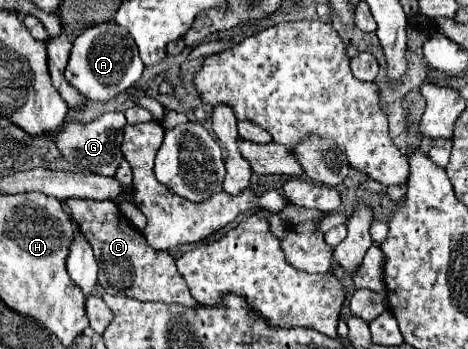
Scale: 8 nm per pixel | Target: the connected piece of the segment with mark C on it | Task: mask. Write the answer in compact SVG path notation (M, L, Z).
M71 198L67 200L73 222L77 222L79 230L87 236L87 242L93 246L95 258L99 262L99 278L97 282L105 288L105 292L129 296L141 302L167 302L181 306L197 306L193 300L183 276L179 276L175 268L175 258L165 250L151 250L145 244L143 234L135 230L125 216L121 216L119 208L111 202L95 202Z

